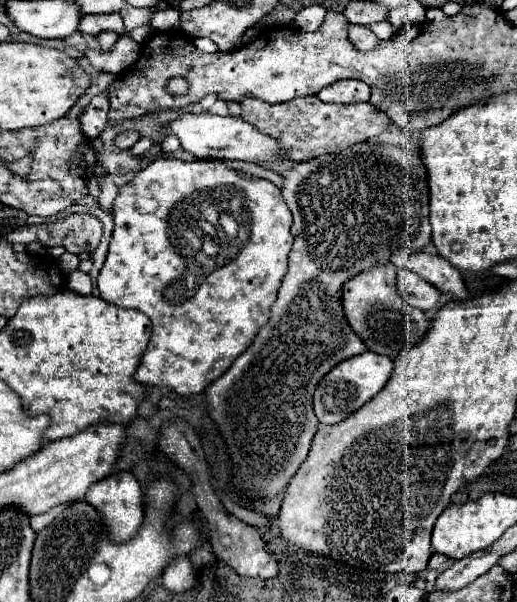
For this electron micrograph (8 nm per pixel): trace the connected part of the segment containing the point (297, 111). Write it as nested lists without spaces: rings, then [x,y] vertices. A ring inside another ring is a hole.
[[[316,95],[298,97],[282,105],[266,105],[264,101],[248,97],[246,101],[242,101],[242,111],[242,119],[260,129],[262,133],[278,139],[282,149],[290,153],[292,161],[310,161],[324,153],[334,153],[362,141],[372,141],[394,125],[390,117],[386,117],[386,113],[382,113],[370,103],[326,105]]]

